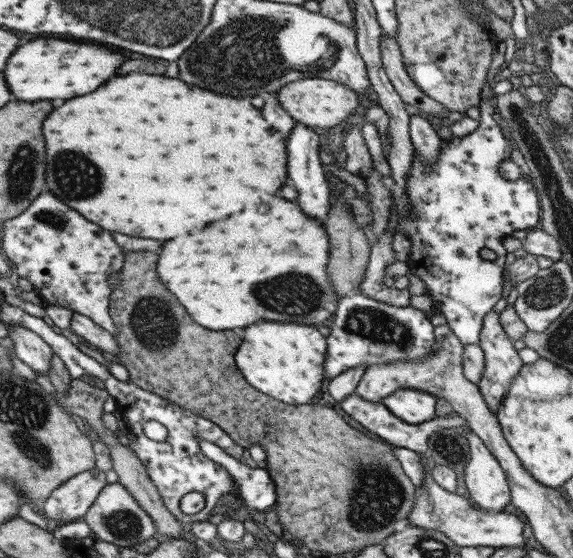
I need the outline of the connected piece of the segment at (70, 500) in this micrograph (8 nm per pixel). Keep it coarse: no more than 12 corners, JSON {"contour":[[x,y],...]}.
{"contour":[[98,468],[49,494],[42,512],[81,520],[107,484]]}

